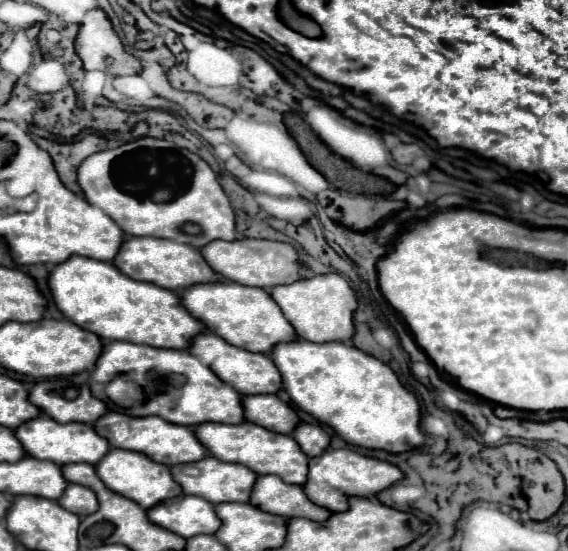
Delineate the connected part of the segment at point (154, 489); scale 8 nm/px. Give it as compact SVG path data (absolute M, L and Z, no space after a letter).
M110 448L108 454L94 466L98 478L104 482L104 486L128 500L134 500L144 510L152 508L154 504L176 498L182 494L180 486L174 482L168 466L160 466L158 462L152 462L150 458L144 458L144 454L136 454L130 450L116 450Z

